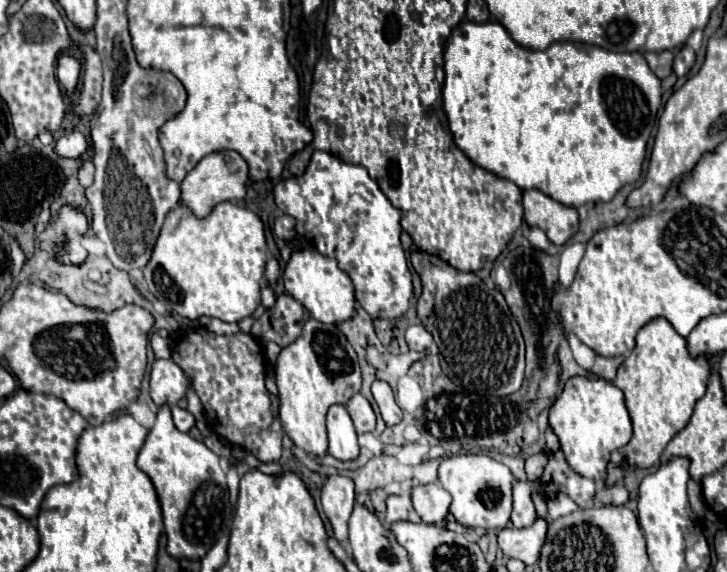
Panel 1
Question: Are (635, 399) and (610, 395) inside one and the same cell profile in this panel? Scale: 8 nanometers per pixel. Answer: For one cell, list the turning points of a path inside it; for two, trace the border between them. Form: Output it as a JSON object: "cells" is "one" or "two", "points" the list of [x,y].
{"cells":"two","points":[[614,451],[627,444],[632,436],[632,422],[625,404],[625,397],[623,391],[618,386],[615,386],[614,381]]}

